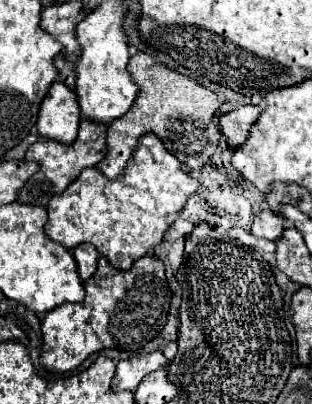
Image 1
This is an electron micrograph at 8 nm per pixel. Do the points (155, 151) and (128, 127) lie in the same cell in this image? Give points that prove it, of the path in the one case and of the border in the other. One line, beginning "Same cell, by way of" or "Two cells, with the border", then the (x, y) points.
Two cells, with the border (120, 173), (127, 165), (131, 154), (137, 147), (138, 141), (144, 135), (150, 133), (157, 135), (163, 141), (165, 148), (185, 166)

